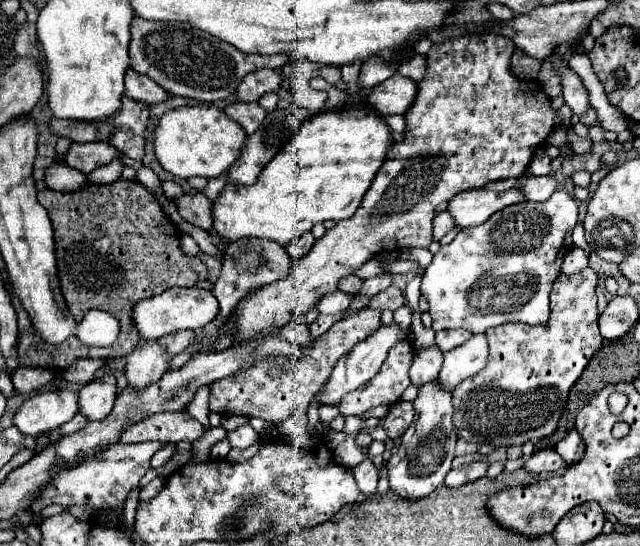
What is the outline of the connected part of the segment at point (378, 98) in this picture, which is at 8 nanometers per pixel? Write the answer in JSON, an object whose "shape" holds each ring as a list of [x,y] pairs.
{"shape":[[[393,74],[385,82],[373,88],[369,96],[369,104],[377,114],[405,114],[413,104],[417,94],[417,84],[411,78],[401,74]]]}

